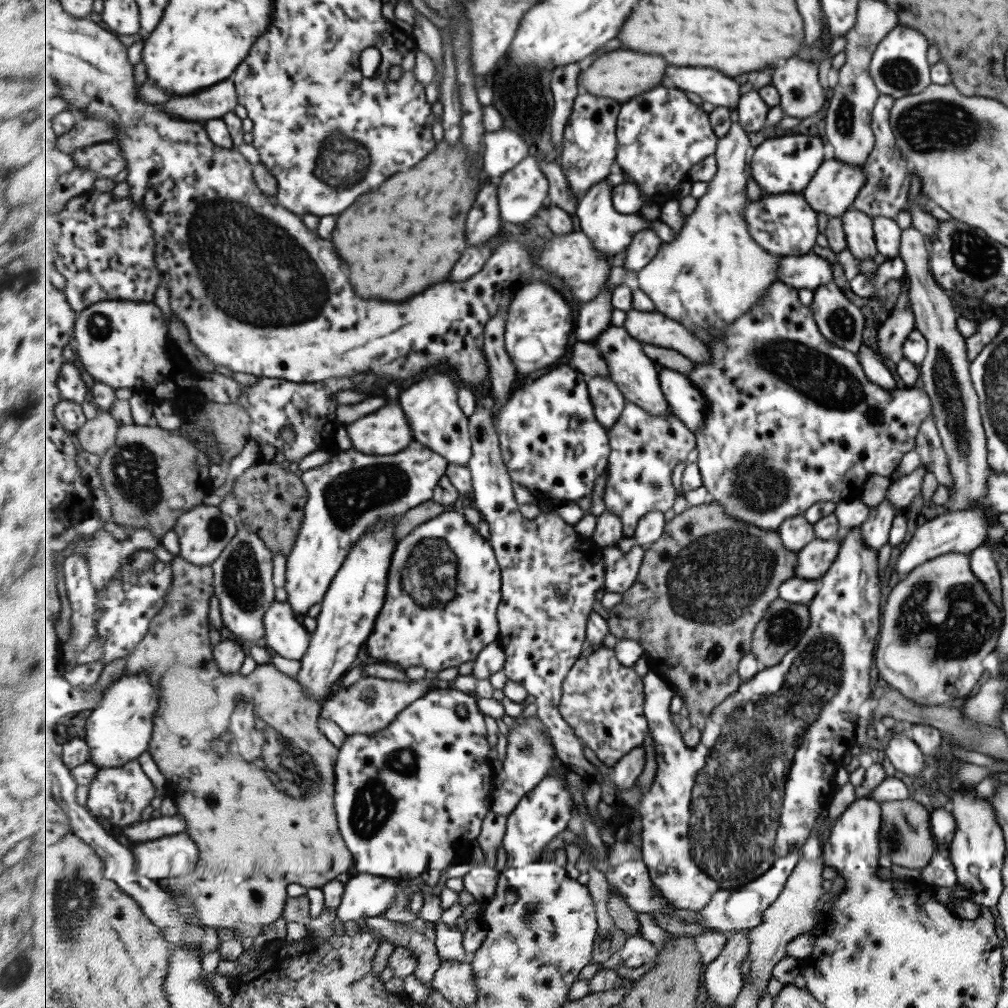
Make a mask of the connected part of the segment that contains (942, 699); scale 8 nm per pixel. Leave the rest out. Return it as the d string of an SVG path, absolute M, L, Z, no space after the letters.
M950 552L920 564L901 577L882 599L881 626L873 658L880 683L925 708L955 704L971 692L981 678L984 671L981 662L996 647L1002 617L983 584L971 572L967 555Z

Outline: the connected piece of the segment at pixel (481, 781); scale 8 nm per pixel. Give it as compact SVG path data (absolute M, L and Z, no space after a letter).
M456 689L431 690L423 698L412 702L411 706L389 724L389 727L380 730L377 734L347 735L336 762L335 806L338 814L340 829L346 845L354 854L354 872L371 873L394 879L412 879L431 872L431 870L445 870L455 864L470 863L473 858L473 844L481 834L485 817L490 813L491 806L485 806L491 798L493 790L493 768L489 760L489 740L487 740L487 724L485 716L477 706L477 696Z

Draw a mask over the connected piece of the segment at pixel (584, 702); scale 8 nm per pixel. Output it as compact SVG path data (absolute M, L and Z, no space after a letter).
M603 646L587 657L580 658L574 669L570 671L564 682L562 705L559 706L559 711L580 737L580 741L595 752L599 761L613 769L625 755L641 746L647 738L647 733L650 732L650 725L644 712L645 701L645 678L639 677L635 668L623 666L617 660L613 648L611 650Z

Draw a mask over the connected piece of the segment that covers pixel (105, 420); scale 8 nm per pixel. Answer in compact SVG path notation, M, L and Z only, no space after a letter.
M100 412L75 433L82 451L104 456L115 444L120 422L110 412Z

